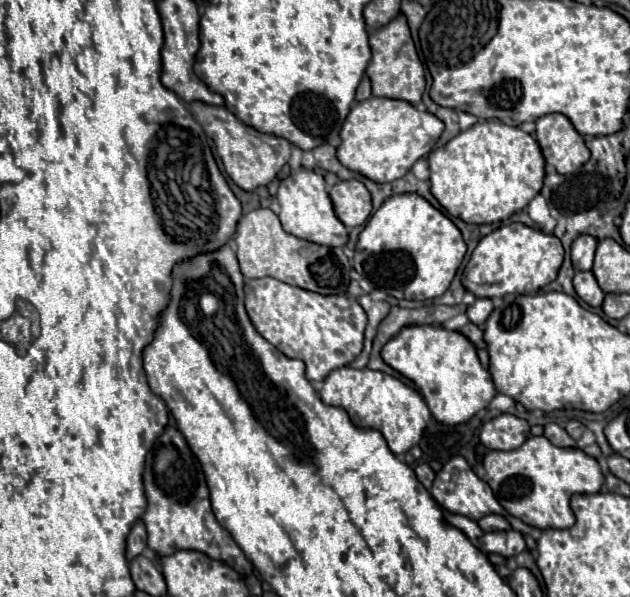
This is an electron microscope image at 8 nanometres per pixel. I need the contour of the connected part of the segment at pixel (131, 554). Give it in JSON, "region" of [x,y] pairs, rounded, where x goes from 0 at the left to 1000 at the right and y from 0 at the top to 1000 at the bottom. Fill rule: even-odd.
{"region":[[[216,871],[216,878],[210,881],[203,905],[200,905],[200,935],[210,938],[219,928],[225,928],[225,921],[232,918],[232,884],[225,871]]]}

